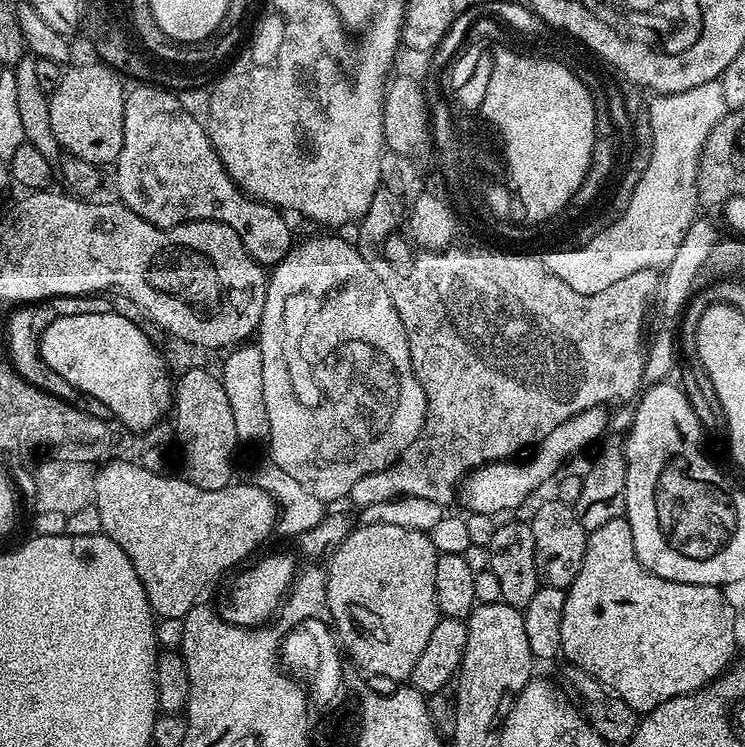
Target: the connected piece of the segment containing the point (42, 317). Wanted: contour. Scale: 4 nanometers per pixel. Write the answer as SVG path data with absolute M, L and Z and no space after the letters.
M89 294L86 296L48 296L45 300L35 302L24 302L20 308L8 320L8 352L12 361L12 367L20 376L32 376L32 384L39 388L44 384L43 390L47 392L50 388L56 388L56 397L63 400L68 396L68 385L66 378L54 374L50 366L46 366L43 357L40 356L40 336L58 318L66 318L74 312L104 312L112 309L111 299L100 294Z

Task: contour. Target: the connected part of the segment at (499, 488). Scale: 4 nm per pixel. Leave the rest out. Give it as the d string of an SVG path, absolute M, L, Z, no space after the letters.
M592 407L566 419L535 445L528 460L509 458L475 468L464 477L458 492L459 499L464 499L465 506L480 516L496 516L499 512L508 512L511 508L526 503L534 491L559 475L566 460L586 449L605 432L608 426L606 412L605 407Z

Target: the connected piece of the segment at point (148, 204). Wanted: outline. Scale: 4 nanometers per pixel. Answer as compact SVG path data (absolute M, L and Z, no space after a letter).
M141 83L124 97L124 129L122 130L122 150L114 165L116 171L115 195L126 202L134 214L142 214L146 222L156 228L173 228L179 224L189 224L195 220L222 222L238 234L242 246L262 266L281 264L286 254L294 247L289 217L274 204L247 195L230 178L226 166L218 158L208 137L208 129L200 124L184 109L181 97L165 87Z

